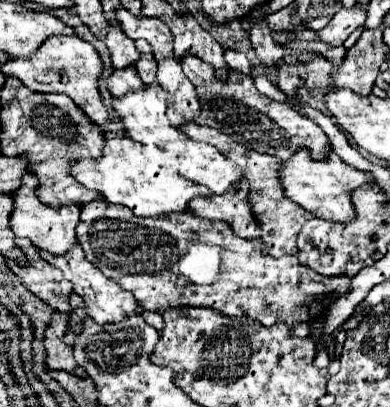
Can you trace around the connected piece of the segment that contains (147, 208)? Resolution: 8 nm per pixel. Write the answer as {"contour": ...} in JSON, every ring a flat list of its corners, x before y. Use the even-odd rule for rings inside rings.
{"contour":[[111,138,105,140,103,154,99,160,83,158,71,164,69,174,83,184,87,190,95,190,103,194,103,198,111,204,123,204,133,210,137,216,153,216,161,218,165,214,193,214,187,208,187,202,193,194,209,194,205,186,199,186,187,180,181,162,161,150,155,144,133,144,129,138]]}

